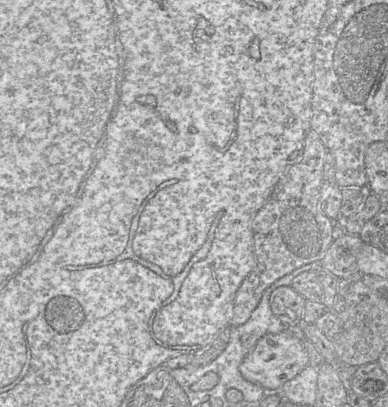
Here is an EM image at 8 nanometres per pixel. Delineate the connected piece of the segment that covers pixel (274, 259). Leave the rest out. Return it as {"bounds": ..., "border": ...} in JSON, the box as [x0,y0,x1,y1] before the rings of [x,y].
{"bounds":[232,130,334,327],"border":[[[310,130],[304,141],[301,158],[282,174],[253,218],[255,263],[235,295],[232,327],[248,321],[264,291],[272,283],[305,264],[320,261],[333,242],[334,221],[325,216],[319,208],[326,155],[327,149],[320,138]]]}

